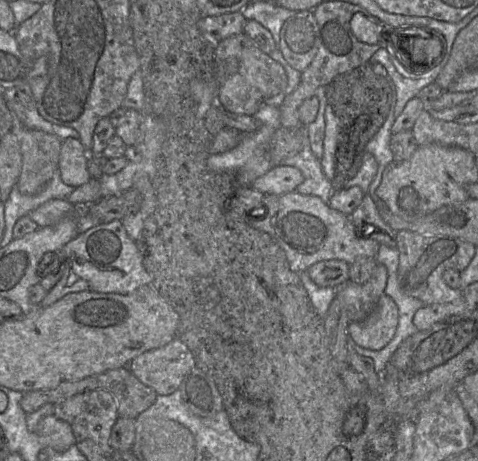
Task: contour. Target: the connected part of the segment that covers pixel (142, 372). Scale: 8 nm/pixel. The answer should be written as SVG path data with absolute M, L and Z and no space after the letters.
M176 337L167 345L142 353L127 365L128 370L157 395L179 389L183 379L195 368L189 349Z

